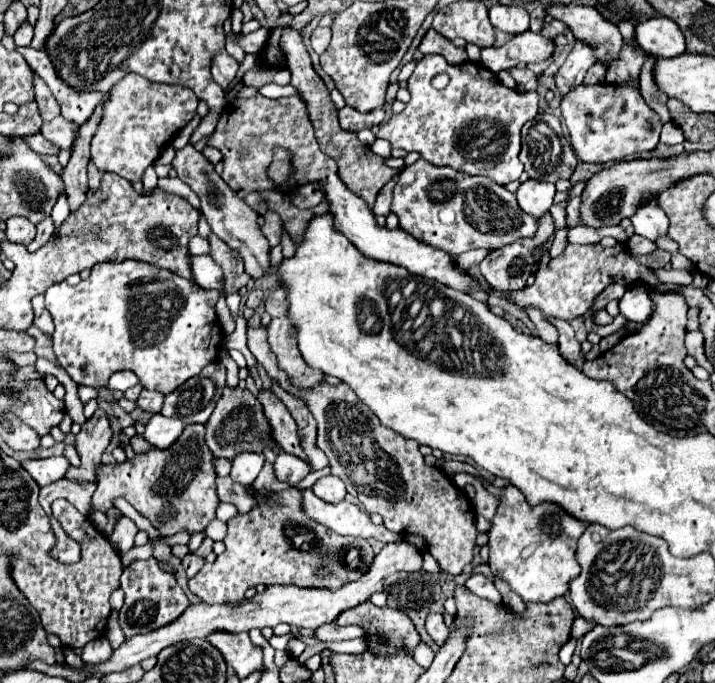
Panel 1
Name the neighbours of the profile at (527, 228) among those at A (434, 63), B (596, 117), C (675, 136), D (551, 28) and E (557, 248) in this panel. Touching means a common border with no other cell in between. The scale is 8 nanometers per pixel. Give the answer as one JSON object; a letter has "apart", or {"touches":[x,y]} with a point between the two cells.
{"A":{"touches":[463,171]},"B":"apart","C":"apart","D":"apart","E":"apart"}

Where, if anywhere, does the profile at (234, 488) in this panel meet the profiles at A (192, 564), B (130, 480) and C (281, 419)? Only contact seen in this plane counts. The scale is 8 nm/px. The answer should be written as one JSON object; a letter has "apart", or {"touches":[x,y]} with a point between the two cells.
{"A":"apart","B":{"touches":[217,494]},"C":"apart"}

